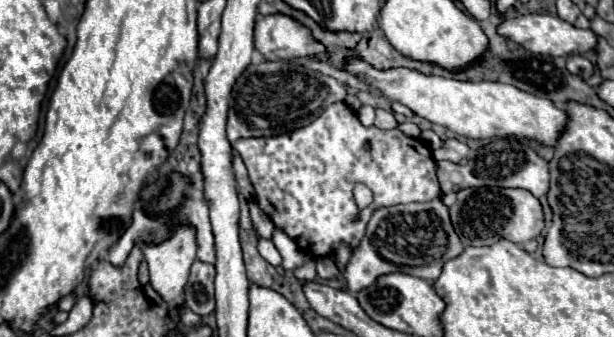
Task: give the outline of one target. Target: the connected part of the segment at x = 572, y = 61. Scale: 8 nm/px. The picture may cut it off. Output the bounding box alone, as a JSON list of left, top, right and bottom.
[566,54,592,78]

